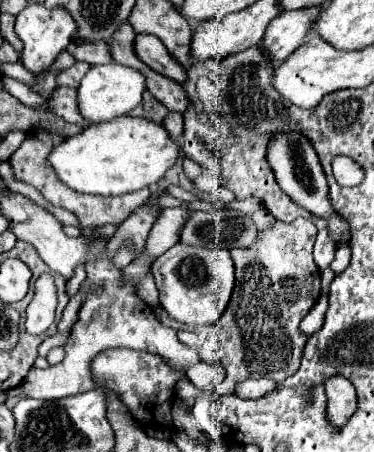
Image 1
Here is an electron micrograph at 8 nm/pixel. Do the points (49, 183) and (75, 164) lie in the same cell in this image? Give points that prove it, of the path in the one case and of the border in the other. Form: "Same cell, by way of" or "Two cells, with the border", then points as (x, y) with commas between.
Two cells, with the border (64, 139), (64, 142), (60, 143), (51, 152), (49, 160), (59, 180), (62, 180), (75, 192), (116, 196), (127, 195), (144, 187), (151, 188)

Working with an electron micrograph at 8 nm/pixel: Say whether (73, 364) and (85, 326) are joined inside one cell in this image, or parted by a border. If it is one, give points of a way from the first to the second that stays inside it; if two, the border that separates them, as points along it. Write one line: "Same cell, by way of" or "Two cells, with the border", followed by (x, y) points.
Same cell, by way of (85, 345)

